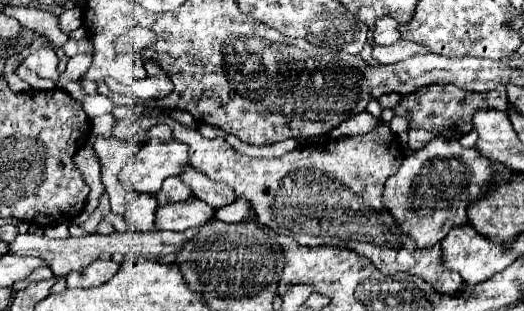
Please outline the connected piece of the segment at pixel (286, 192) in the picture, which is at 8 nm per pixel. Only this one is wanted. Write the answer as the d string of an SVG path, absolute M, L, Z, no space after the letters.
M149 117L149 127L155 123L167 123L173 129L173 137L189 145L191 167L217 183L229 183L239 197L253 203L257 219L279 235L293 237L299 245L307 247L331 245L353 249L365 245L367 251L363 255L385 273L409 271L429 281L441 293L453 295L461 291L461 275L441 267L439 243L437 247L417 249L415 239L403 233L401 225L385 223L389 211L385 211L381 203L383 185L387 177L397 173L397 167L401 167L399 157L405 155L397 135L391 133L387 123L381 123L375 131L361 137L309 143L281 157L261 159L245 159L245 155L235 153L225 139L205 139L199 131L173 119Z

